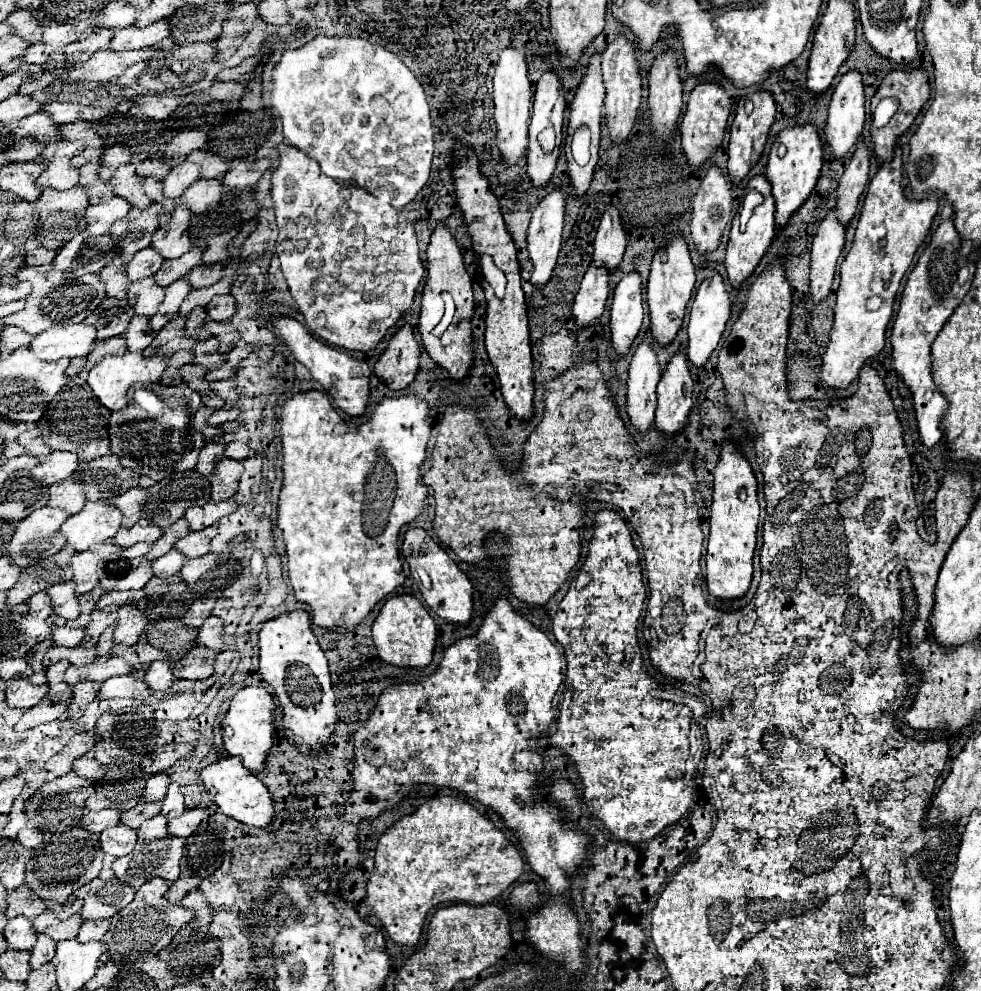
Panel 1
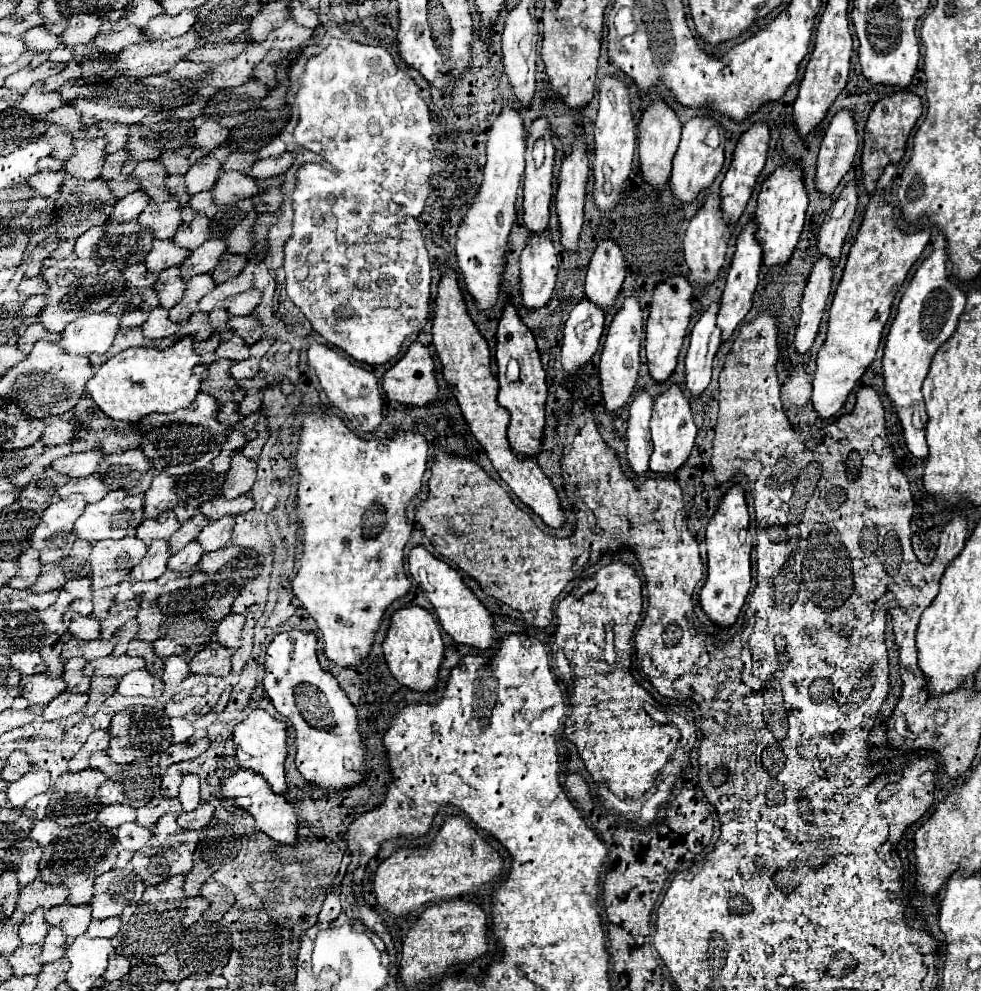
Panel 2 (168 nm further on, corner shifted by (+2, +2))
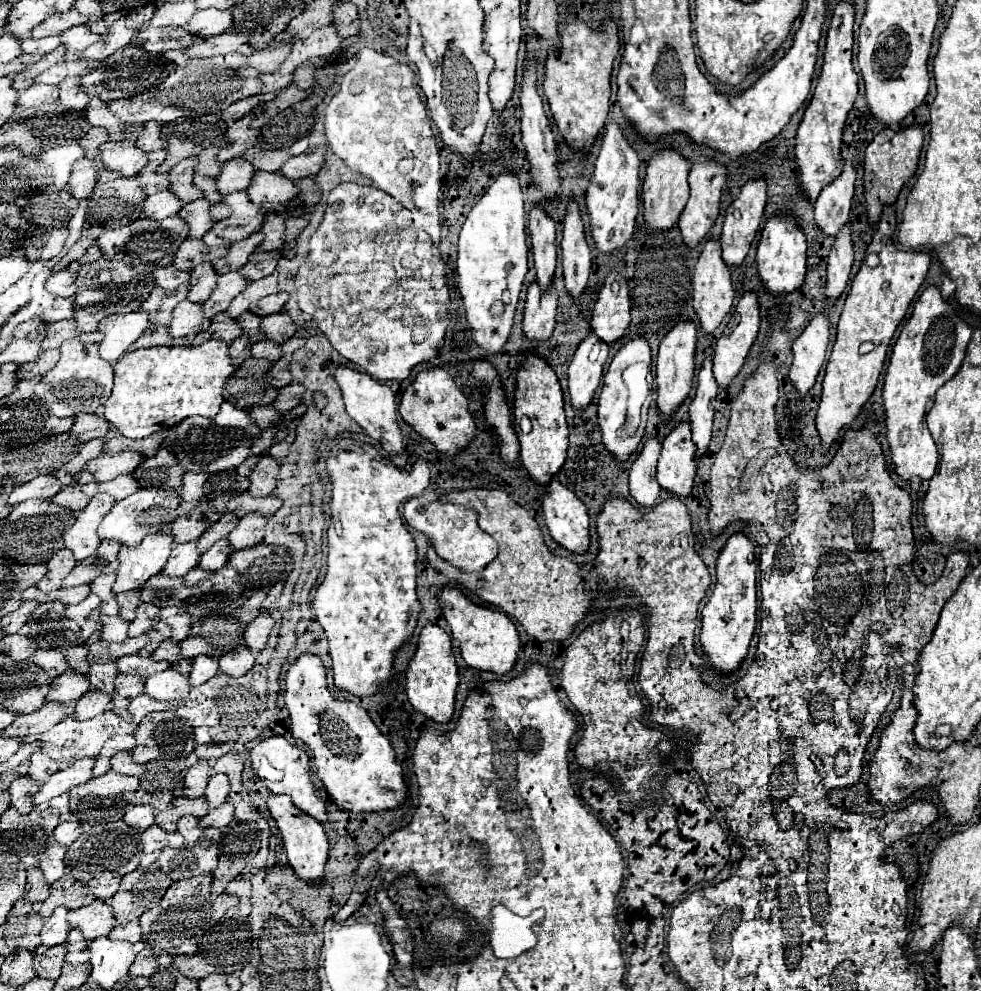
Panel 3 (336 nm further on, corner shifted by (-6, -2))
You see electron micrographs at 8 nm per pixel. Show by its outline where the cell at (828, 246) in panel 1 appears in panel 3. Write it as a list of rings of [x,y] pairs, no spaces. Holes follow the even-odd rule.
[[[818,313],[792,345],[794,359],[788,371],[788,379],[798,391],[800,399],[804,399],[816,383],[820,367],[826,359],[828,341],[830,341],[828,319],[826,315]]]

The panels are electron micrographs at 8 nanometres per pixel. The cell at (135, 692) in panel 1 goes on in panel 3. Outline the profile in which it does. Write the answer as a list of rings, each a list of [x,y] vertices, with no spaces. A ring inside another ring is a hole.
[[[174,669],[154,673],[146,677],[146,683],[144,683],[144,693],[154,699],[186,699],[190,689],[192,685],[188,677]]]

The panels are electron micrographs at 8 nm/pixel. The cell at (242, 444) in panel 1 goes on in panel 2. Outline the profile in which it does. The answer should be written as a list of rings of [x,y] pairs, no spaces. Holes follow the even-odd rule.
[[[262,425],[262,427],[258,429],[256,439],[248,441],[248,443],[246,443],[246,447],[244,447],[240,453],[242,453],[242,455],[246,455],[246,457],[252,457],[252,459],[258,459],[260,451],[262,451],[262,445],[266,443],[266,437],[268,437],[268,433],[266,433],[266,429],[264,429],[264,425]]]

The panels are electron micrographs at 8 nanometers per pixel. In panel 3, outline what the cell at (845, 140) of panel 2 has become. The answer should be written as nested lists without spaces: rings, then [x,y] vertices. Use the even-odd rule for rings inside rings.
[[[844,163],[842,175],[822,189],[814,203],[814,221],[826,237],[836,237],[838,231],[850,221],[850,203],[854,195],[856,171],[852,163]]]

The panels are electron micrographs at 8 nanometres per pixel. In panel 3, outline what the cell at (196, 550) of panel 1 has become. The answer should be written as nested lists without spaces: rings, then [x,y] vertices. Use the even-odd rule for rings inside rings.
[[[250,513],[238,521],[238,527],[228,535],[230,543],[234,543],[236,549],[248,549],[264,541],[264,527],[266,527],[266,515]]]

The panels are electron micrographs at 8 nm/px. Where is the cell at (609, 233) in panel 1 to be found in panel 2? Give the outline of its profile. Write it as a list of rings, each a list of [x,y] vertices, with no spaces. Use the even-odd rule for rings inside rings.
[[[604,239],[598,243],[586,273],[586,297],[598,303],[602,309],[608,309],[626,275],[626,263],[622,249],[614,239]]]

